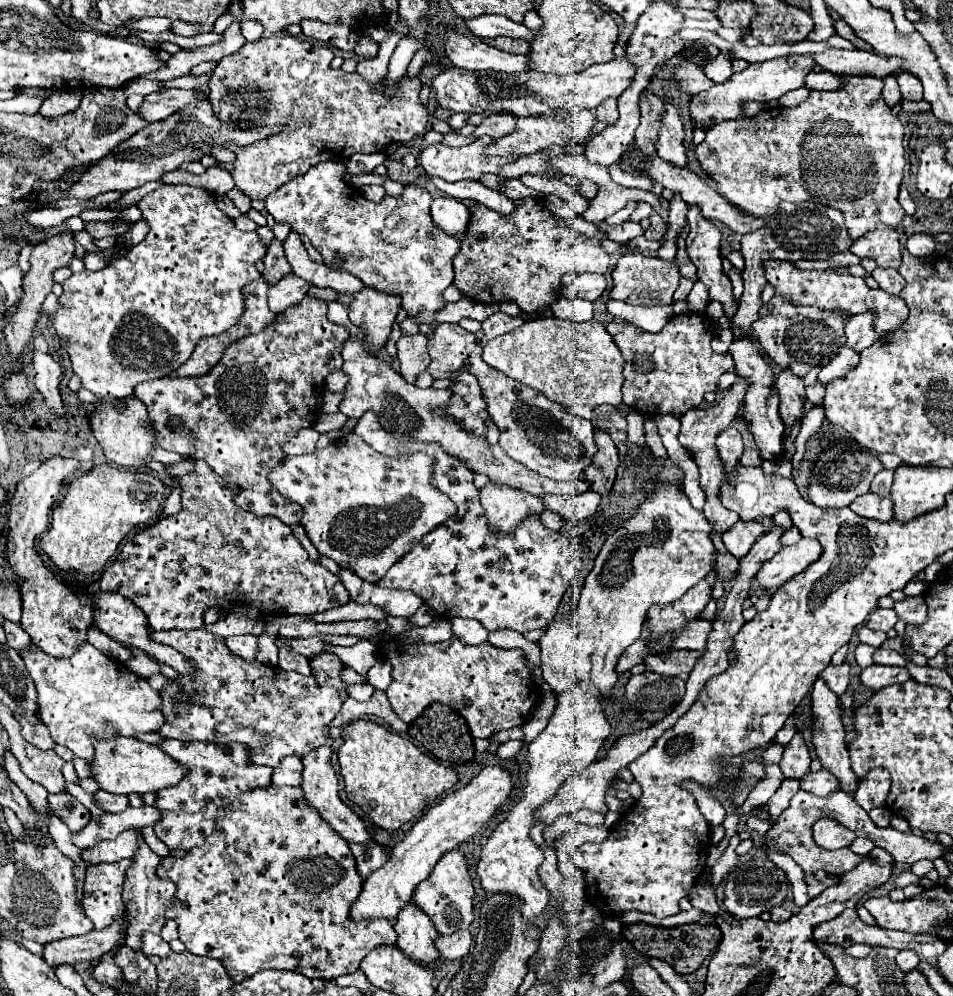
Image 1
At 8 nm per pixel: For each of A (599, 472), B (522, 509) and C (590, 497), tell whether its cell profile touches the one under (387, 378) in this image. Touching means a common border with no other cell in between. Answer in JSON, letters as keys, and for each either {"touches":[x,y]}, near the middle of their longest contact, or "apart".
{"A":{"touches":[589,481]},"B":{"touches":[515,488]},"C":{"touches":[566,495]}}

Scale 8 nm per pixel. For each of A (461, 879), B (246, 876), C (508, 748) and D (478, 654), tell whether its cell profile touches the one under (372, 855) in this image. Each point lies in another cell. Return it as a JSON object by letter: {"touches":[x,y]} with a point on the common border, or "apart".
{"A":"apart","B":{"touches":[355,863]},"C":"apart","D":"apart"}

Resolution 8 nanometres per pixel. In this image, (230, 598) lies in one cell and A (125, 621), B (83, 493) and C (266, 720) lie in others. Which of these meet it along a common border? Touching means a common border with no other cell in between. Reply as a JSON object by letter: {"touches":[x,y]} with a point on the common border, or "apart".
{"A":{"touches":[132,602]},"B":{"touches":[109,562]},"C":{"touches":[178,628]}}

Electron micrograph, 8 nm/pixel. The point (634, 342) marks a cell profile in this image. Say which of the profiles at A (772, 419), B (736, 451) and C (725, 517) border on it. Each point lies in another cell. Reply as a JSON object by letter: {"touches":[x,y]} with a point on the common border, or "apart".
{"A":{"touches":[732,358]},"B":"apart","C":{"touches":[691,408]}}

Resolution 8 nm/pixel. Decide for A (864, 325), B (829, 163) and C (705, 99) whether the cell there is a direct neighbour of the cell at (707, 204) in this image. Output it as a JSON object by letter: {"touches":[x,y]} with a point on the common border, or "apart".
{"A":"apart","B":{"touches":[739,206]},"C":"apart"}

